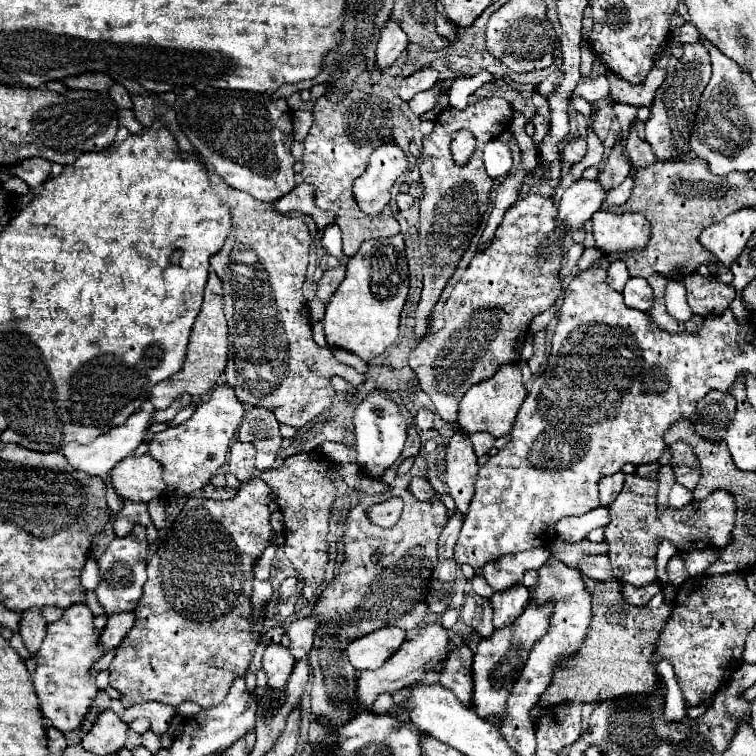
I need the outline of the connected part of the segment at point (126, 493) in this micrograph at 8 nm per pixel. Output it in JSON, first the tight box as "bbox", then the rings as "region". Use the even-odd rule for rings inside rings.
{"bbox":[108,454,166,502],"region":[[[148,454],[120,460],[120,464],[110,470],[108,478],[114,492],[124,500],[150,502],[166,490],[162,484],[162,470]]]}

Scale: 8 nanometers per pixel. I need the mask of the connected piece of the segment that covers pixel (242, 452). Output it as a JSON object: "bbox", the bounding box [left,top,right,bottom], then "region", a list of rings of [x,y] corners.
{"bbox":[228,442,258,480],"region":[[[234,442],[230,448],[230,460],[228,460],[228,470],[240,480],[248,480],[254,478],[258,474],[256,466],[254,466],[254,456],[256,456],[256,448],[254,444],[244,444],[244,442]]]}

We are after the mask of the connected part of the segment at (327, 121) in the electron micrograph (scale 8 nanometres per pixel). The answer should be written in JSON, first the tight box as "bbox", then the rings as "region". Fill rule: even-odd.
{"bbox":[304,90,400,256],"region":[[[350,90],[344,100],[330,102],[318,98],[310,108],[314,122],[304,140],[304,182],[314,184],[316,204],[322,210],[336,214],[336,224],[342,230],[342,246],[346,256],[354,256],[360,244],[370,238],[390,238],[400,232],[400,224],[394,216],[366,216],[352,198],[354,180],[368,168],[368,158],[374,148],[382,146],[382,140],[392,132],[392,112],[384,100],[374,100],[372,94]]]}

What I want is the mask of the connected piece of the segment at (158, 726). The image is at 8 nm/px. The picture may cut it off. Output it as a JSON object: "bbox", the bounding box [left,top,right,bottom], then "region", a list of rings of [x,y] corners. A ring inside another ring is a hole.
{"bbox":[120,702,176,734],"region":[[[146,702],[146,704],[136,704],[132,708],[128,708],[120,720],[130,724],[132,720],[140,718],[140,716],[146,716],[150,720],[151,730],[154,730],[156,734],[162,734],[166,732],[166,722],[170,722],[176,714],[176,708],[174,706],[166,706],[166,704],[158,704],[158,702]]]}

